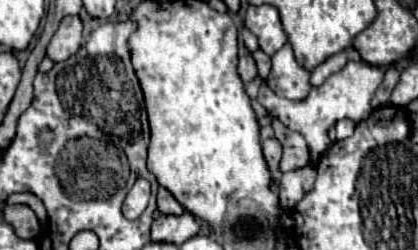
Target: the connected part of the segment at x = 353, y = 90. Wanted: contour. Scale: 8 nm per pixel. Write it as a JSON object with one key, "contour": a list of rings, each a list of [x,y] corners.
{"contour":[[[350,60],[340,72],[328,76],[322,86],[312,88],[304,100],[282,98],[276,92],[268,90],[266,80],[262,80],[258,102],[268,112],[272,112],[280,122],[284,122],[290,130],[308,134],[308,148],[312,154],[312,164],[316,164],[320,160],[320,156],[328,150],[328,144],[330,144],[330,138],[326,134],[328,128],[340,118],[350,118],[354,122],[362,122],[364,118],[368,118],[368,114],[372,112],[370,100],[372,100],[374,92],[378,90],[378,86],[382,84],[382,80],[384,80],[384,70],[380,70],[378,66],[368,66],[366,62]]]}

